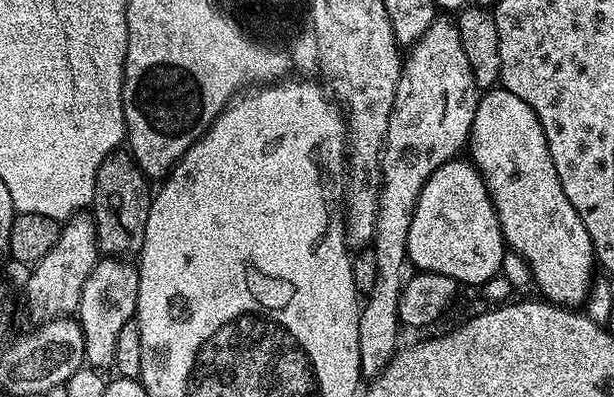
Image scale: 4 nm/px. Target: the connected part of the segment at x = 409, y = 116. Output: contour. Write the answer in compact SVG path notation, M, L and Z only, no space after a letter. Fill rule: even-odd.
M435 18L435 20L432 22L432 26L430 26L426 33L422 35L421 39L419 39L417 43L415 43L409 49L409 52L403 61L400 82L397 84L396 99L393 102L392 114L389 116L388 134L385 136L385 146L382 148L381 196L378 199L376 230L374 231L374 239L372 241L372 251L374 251L376 254L377 276L375 285L372 286L372 290L366 294L364 305L361 307L358 315L361 372L363 377L368 380L374 379L383 372L385 366L395 355L400 346L400 341L398 341L398 330L401 331L402 325L399 320L398 302L401 296L404 277L406 274L406 271L404 272L404 266L406 267L407 263L406 252L408 229L412 222L412 215L415 214L415 208L419 201L420 191L424 188L424 183L427 182L428 178L432 178L432 174L435 172L435 170L437 170L437 168L444 166L450 160L455 159L455 157L461 153L458 151L460 151L461 148L463 151L463 149L467 147L470 139L470 131L472 130L472 122L476 118L478 98L480 95L478 83L472 78L472 66L468 66L468 57L464 54L464 46L460 42L460 30L458 29L457 23L455 23L453 19L442 20L442 18Z

